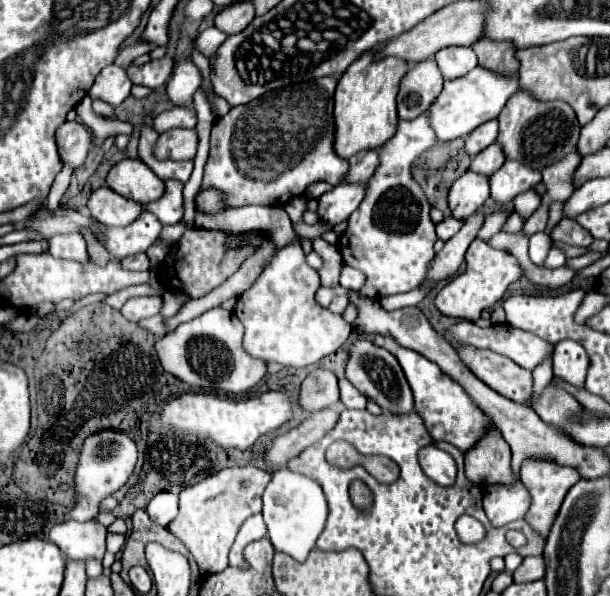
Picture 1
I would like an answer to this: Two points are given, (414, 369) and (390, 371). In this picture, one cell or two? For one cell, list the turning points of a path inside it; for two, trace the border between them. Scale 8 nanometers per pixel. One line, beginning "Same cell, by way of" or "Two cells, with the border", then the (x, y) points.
Two cells, with the border (394, 355), (398, 359), (412, 389), (415, 409)

